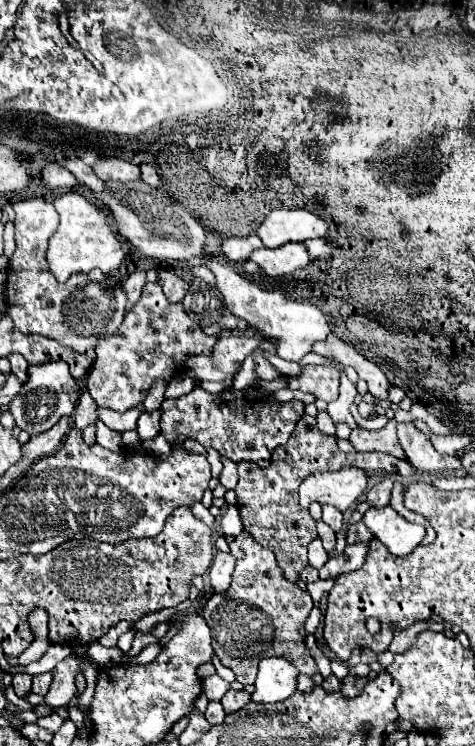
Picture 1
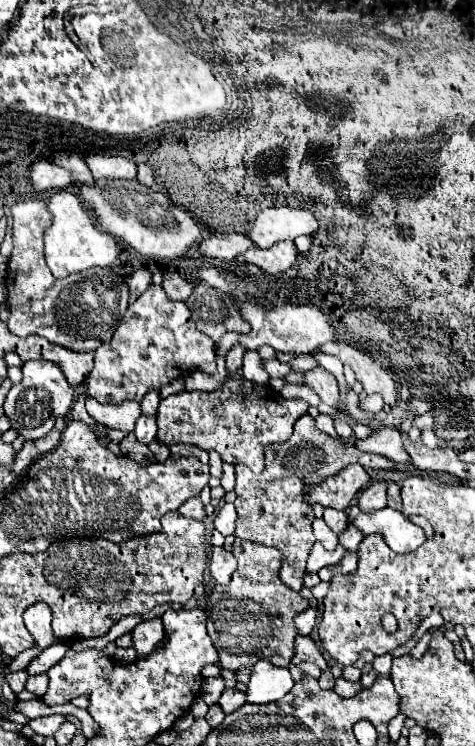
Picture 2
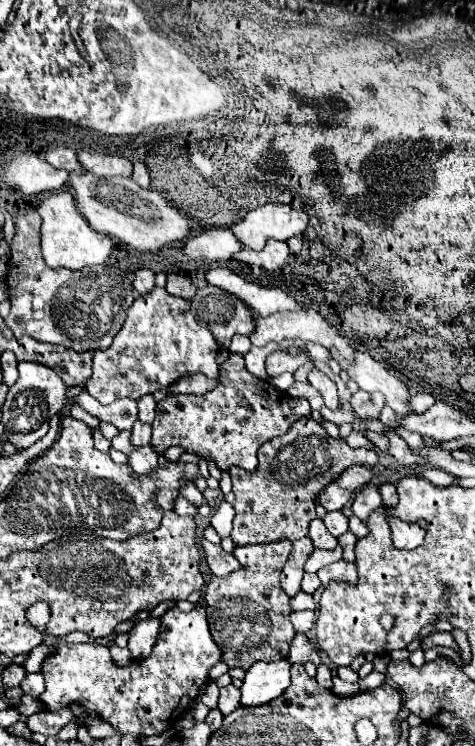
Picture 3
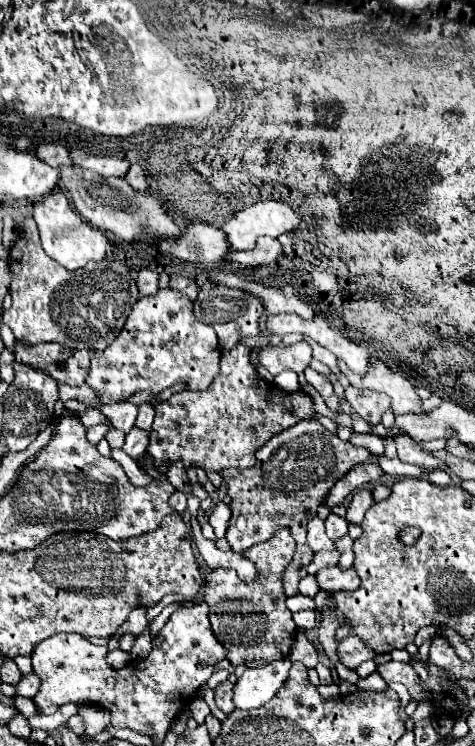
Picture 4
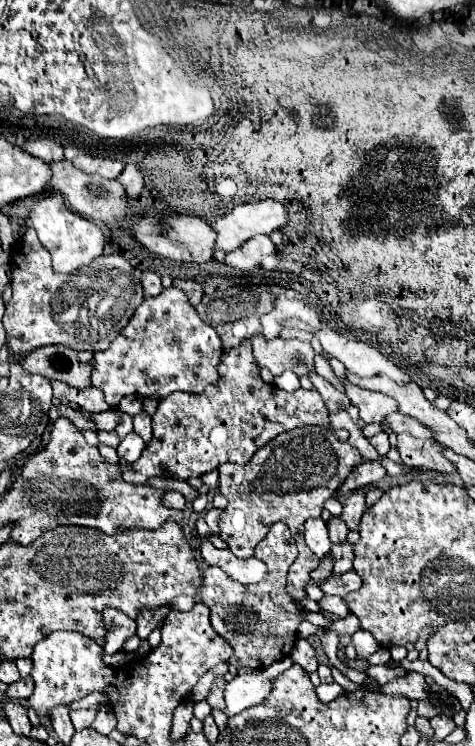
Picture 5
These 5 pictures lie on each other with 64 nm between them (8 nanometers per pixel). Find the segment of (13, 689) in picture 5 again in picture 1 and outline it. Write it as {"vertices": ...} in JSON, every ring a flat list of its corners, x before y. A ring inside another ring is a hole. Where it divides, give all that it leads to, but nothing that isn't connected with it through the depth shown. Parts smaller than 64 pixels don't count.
{"vertices":[[48,672,48,674,38,674,38,676,34,676,34,680,32,680,32,692,44,696,44,694,48,694,50,684,52,684,52,674,50,674,50,672]]}

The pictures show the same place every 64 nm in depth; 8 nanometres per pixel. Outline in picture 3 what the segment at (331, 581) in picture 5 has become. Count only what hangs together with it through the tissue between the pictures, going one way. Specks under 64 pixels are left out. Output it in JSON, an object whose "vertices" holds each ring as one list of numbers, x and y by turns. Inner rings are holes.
{"vertices":[[334,562,322,570,318,570,318,576,322,580,322,584,328,584,330,580,348,580,348,582,356,582,356,564,354,562]]}

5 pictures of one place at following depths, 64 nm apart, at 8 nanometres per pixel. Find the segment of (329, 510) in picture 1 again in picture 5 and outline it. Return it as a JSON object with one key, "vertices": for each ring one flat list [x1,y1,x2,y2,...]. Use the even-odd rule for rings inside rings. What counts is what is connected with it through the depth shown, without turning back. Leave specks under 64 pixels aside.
{"vertices":[[332,516,326,524,328,524,328,536,330,536,332,542,344,542,344,540,346,540,346,536,348,536,348,526,344,524,342,518,334,518,334,516]]}

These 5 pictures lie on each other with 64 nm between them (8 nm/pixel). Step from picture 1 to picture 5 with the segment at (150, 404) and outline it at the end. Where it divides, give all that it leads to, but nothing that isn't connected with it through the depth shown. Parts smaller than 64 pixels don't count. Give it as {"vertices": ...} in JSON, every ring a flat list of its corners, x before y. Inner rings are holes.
{"vertices":[[140,412,138,416,134,416,134,432,140,434,144,438,144,442,152,440,152,426,150,426,152,418,146,412]]}

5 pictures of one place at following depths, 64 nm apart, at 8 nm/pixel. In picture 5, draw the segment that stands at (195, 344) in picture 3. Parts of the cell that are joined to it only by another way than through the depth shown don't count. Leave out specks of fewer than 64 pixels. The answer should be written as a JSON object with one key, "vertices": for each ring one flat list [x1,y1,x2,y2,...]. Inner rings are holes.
{"vertices":[[168,288,156,298,144,298,142,304,132,314,126,328,118,334,118,338,102,352,94,352,94,368,90,382,92,386,104,392,104,400,114,408,124,396,168,396,176,390,188,394,200,394,208,384,216,384,218,380,218,364,222,356,222,344,216,330,204,324,196,312,196,308,188,302,184,292,178,288]]}

